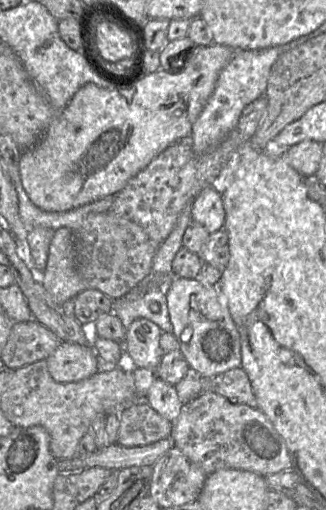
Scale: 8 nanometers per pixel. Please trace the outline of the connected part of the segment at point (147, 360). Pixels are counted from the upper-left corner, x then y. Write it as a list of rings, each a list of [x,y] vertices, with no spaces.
[[[145,318],[132,322],[123,340],[125,358],[132,368],[157,368],[163,351],[159,340],[161,329]]]

